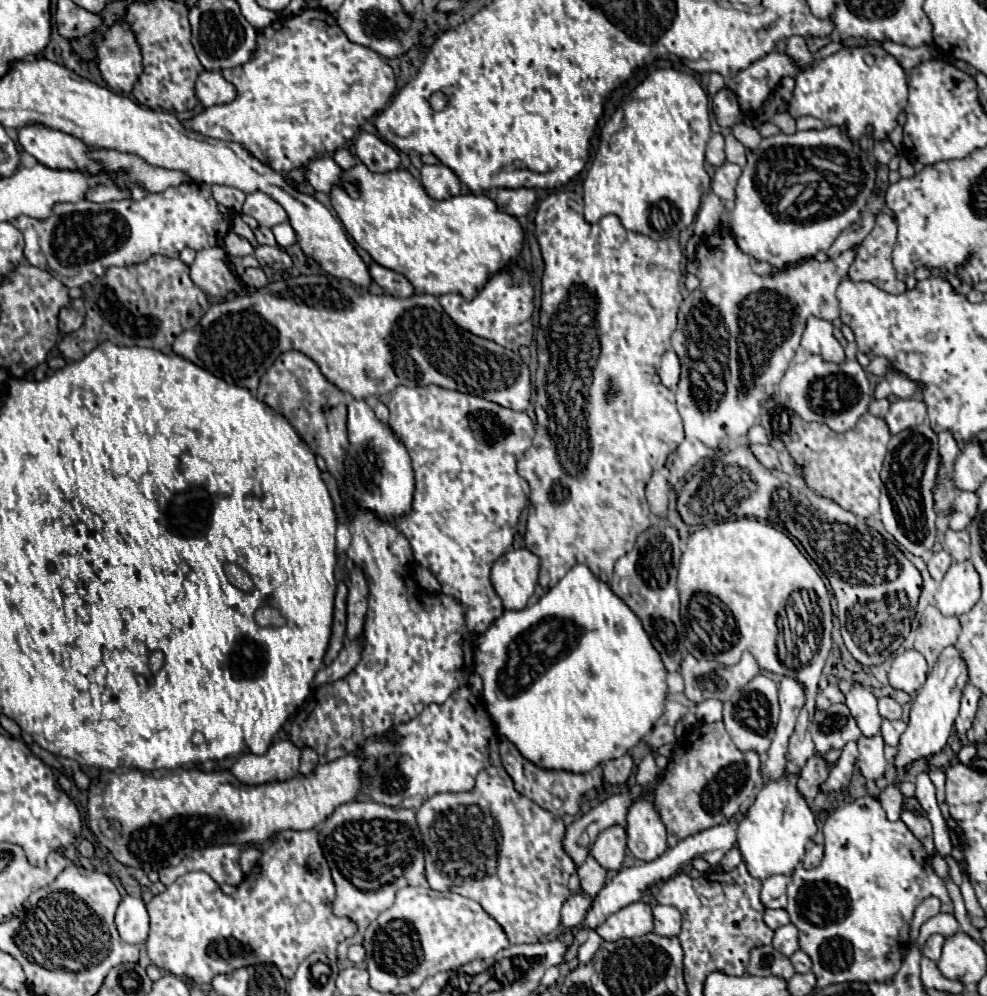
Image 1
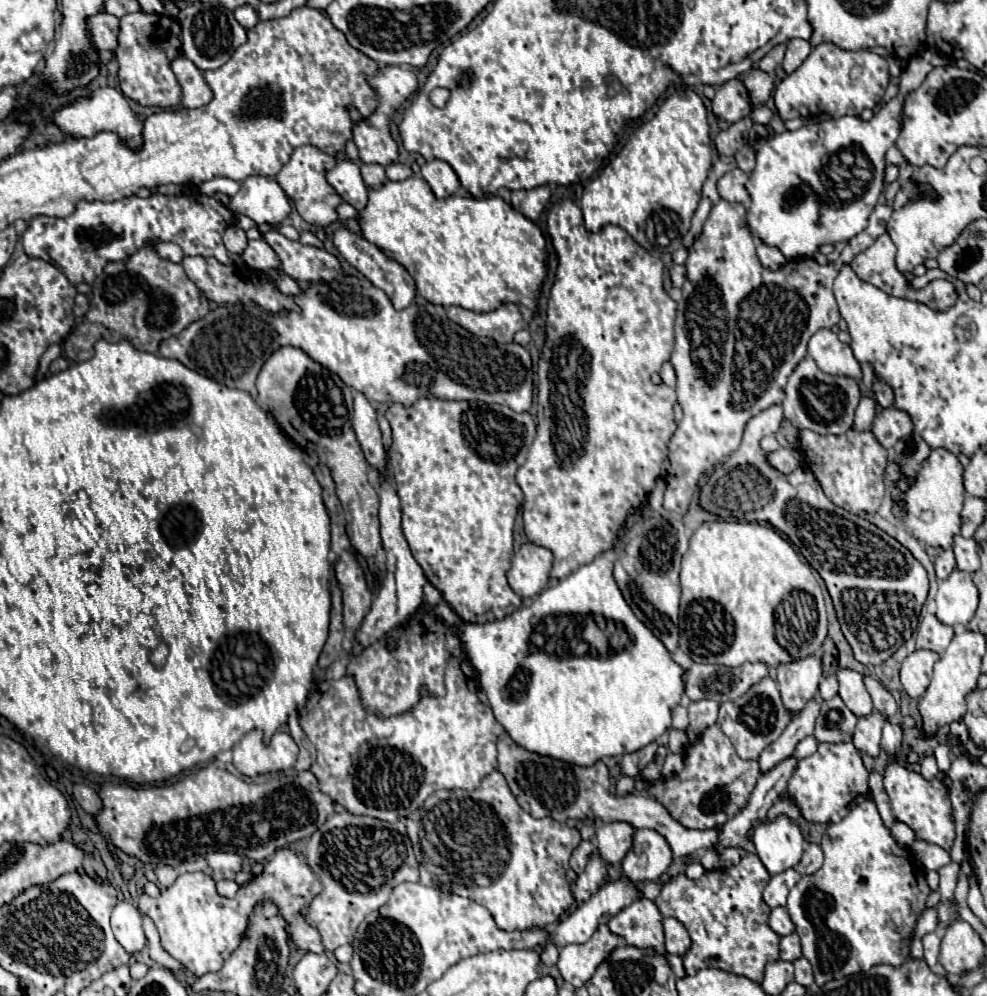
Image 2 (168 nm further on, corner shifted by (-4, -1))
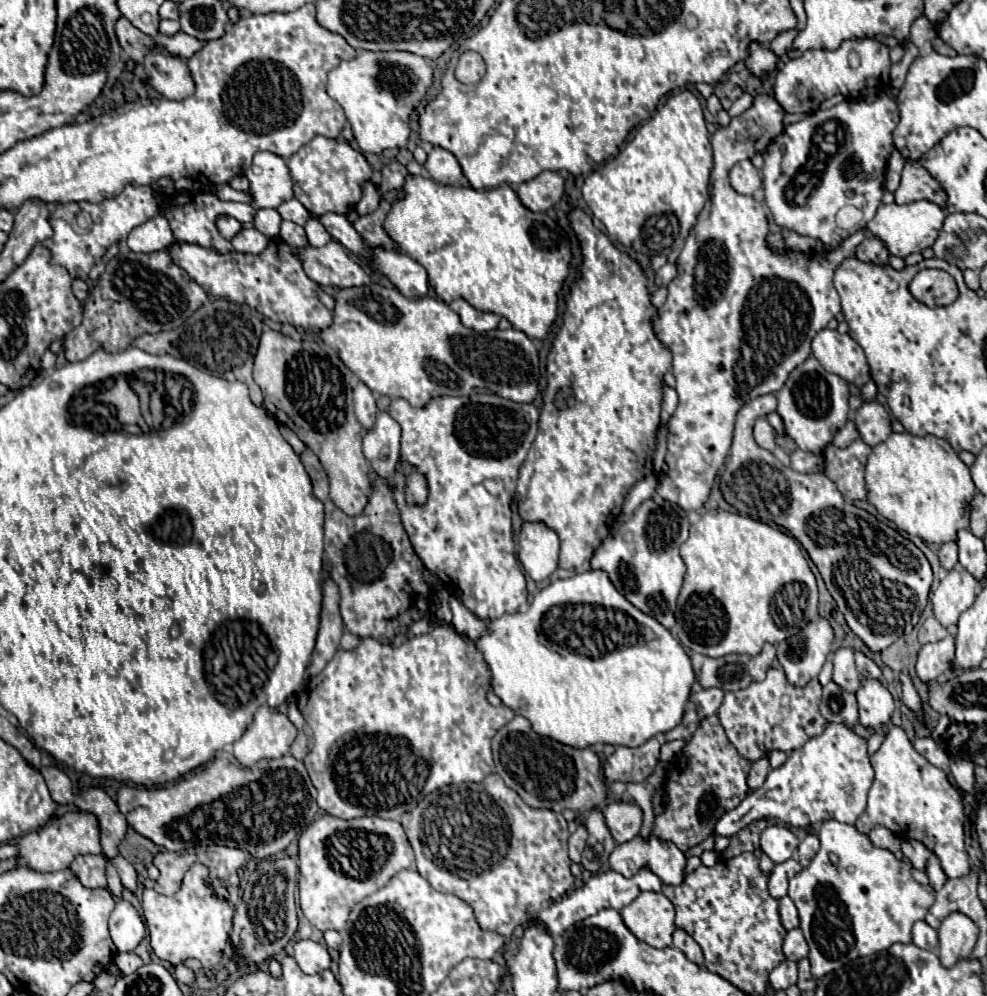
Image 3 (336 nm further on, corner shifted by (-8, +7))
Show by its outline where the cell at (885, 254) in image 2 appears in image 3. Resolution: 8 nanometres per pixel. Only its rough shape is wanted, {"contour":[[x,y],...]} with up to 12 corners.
{"contour":[[867,237],[857,247],[857,259],[889,265],[887,247],[879,237]]}

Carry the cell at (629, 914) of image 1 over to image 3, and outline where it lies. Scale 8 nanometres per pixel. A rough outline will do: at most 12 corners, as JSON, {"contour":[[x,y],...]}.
{"contour":[[641,893],[621,909],[627,929],[665,949],[675,911],[663,893]]}

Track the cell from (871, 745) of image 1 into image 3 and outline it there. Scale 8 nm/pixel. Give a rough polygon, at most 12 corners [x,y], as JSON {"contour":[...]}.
{"contour":[[863,681],[857,691],[863,727],[877,733],[893,715],[883,683]]}

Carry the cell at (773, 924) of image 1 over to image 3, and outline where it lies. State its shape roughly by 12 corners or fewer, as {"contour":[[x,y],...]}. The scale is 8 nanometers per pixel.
{"contour":[[789,897],[779,899],[781,923],[787,931],[799,927],[797,907]]}

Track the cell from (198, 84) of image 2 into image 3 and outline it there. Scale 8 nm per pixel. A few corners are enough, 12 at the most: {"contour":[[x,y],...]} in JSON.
{"contour":[[147,53],[151,87],[167,99],[187,99],[195,81],[181,57]]}

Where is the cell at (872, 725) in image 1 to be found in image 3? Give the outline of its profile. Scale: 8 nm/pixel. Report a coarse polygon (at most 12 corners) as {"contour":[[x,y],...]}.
{"contour":[[853,649],[833,655],[833,681],[857,693],[861,685]]}

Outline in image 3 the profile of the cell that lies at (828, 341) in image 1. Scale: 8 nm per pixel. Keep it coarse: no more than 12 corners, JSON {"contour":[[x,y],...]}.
{"contour":[[821,329],[811,347],[829,373],[859,387],[871,379],[849,335]]}

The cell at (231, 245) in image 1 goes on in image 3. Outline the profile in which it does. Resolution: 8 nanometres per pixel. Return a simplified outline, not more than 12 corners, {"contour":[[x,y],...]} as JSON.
{"contour":[[219,217],[217,229],[231,241],[243,227],[233,217]]}

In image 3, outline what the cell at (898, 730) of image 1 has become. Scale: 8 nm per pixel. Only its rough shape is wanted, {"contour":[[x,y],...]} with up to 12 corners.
{"contour":[[891,727],[855,827],[921,841],[967,875],[965,813],[947,773]]}

